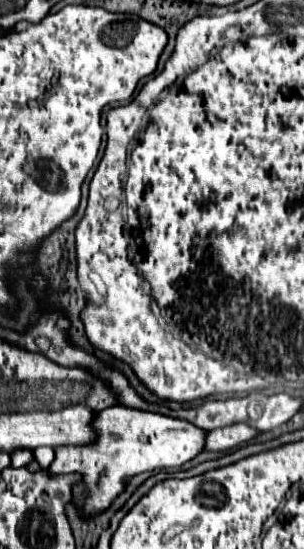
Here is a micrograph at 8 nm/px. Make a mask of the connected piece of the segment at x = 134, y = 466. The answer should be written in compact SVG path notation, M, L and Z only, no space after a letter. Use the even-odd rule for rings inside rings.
M113 406L113 408L107 408L105 412L101 412L95 418L93 428L97 428L97 432L99 432L99 438L95 444L61 446L55 450L55 460L47 468L49 474L79 474L81 476L81 484L73 484L73 502L77 508L83 506L83 510L79 512L83 518L91 518L91 516L105 512L111 506L111 502L123 492L123 478L131 478L141 472L151 472L155 468L179 468L185 462L193 460L199 452L205 450L205 436L207 436L205 430L193 426L187 420L171 418L171 416L163 416L163 414L155 414L155 412L143 412L143 410L135 410L135 408L125 408L125 406ZM85 492L91 492L93 498L85 500Z

